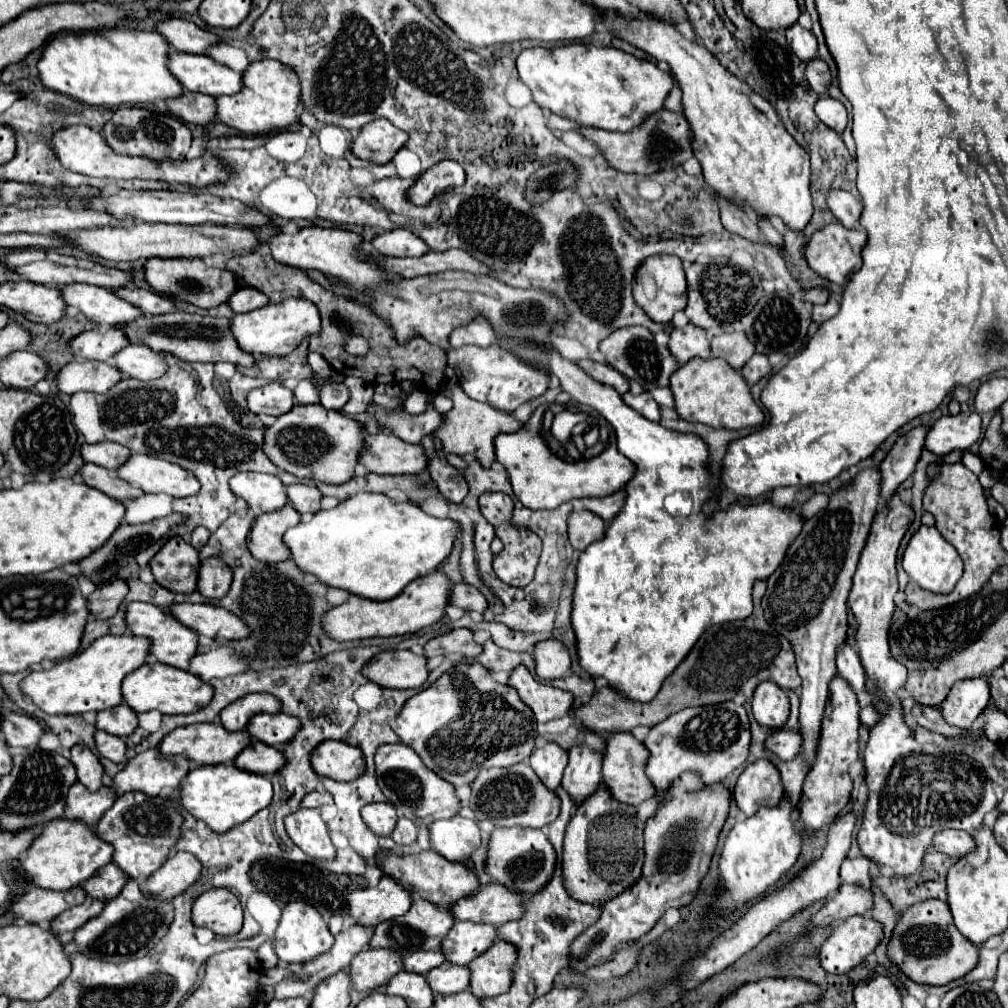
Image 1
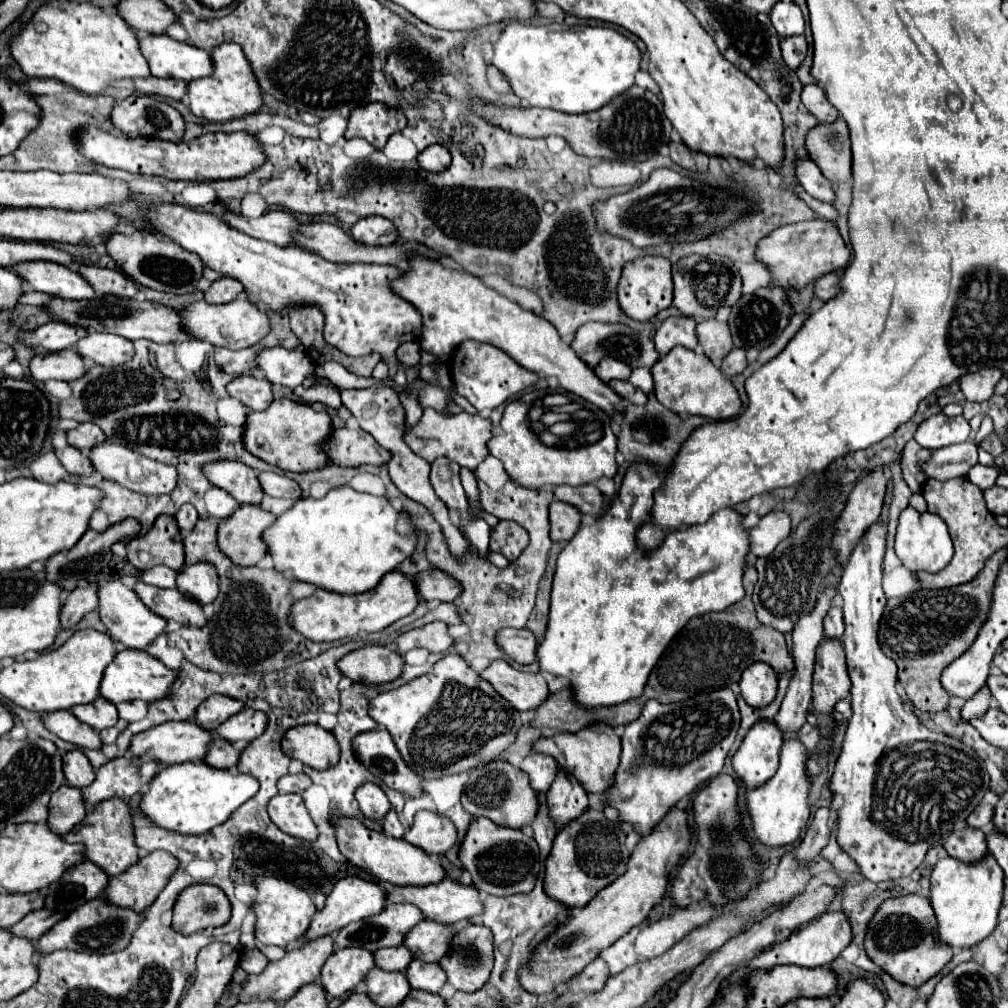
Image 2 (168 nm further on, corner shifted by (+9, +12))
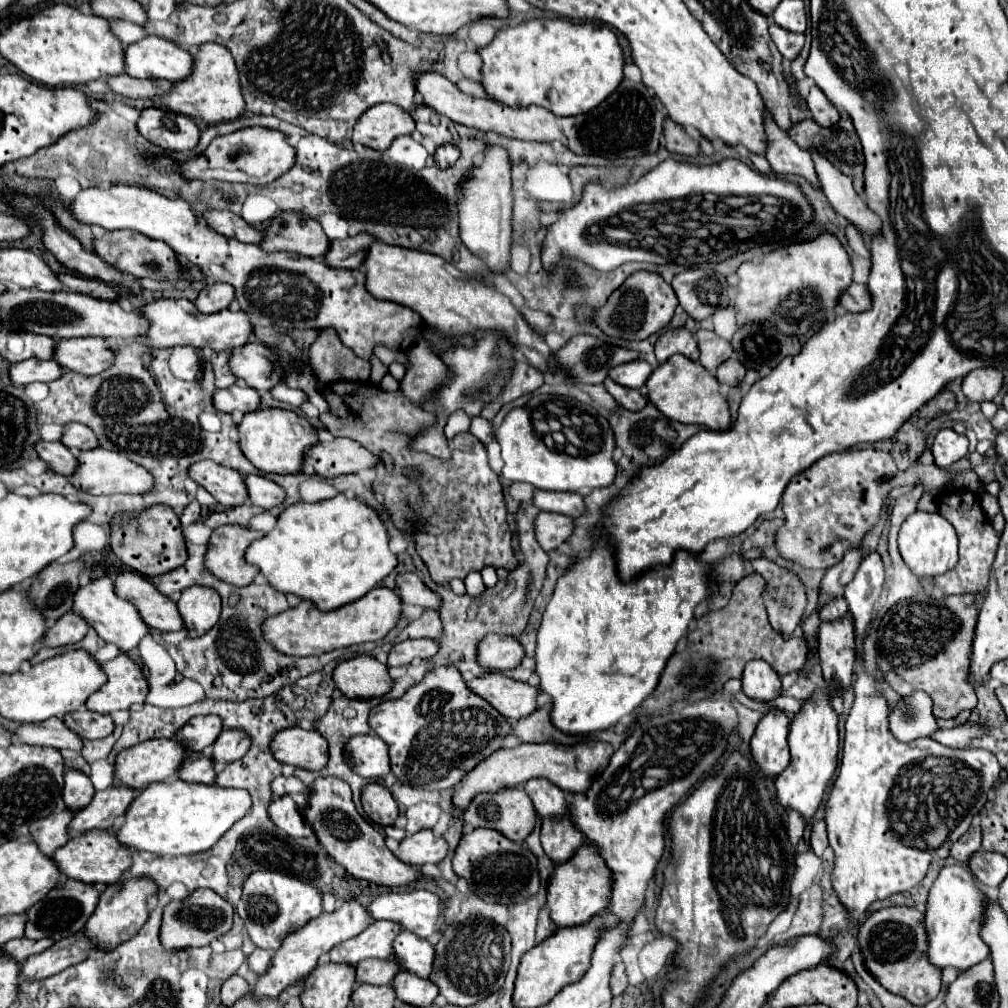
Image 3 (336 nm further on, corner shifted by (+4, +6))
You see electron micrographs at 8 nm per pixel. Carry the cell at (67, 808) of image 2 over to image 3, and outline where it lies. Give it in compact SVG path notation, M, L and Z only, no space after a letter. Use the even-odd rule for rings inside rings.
M63 808L31 824L31 836L47 856L53 856L53 852L59 846L67 844L71 820L73 820L73 812L69 808Z

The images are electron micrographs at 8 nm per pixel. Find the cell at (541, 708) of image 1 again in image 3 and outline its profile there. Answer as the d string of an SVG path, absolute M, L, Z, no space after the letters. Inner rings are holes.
M489 672L481 678L467 682L467 686L475 690L475 694L491 702L491 706L495 706L503 716L511 720L525 718L525 714L537 710L539 688L527 682L507 678L501 672Z

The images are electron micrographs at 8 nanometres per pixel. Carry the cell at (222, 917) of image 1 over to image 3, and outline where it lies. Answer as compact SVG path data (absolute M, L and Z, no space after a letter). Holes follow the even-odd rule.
M195 890L183 900L171 900L163 912L161 924L161 944L167 950L181 950L181 948L199 948L207 946L211 940L223 936L233 926L233 906L213 890Z

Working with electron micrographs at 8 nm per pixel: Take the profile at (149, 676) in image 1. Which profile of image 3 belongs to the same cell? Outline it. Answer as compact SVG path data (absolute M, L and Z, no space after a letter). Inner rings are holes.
M119 654L117 658L103 664L107 674L107 684L103 684L91 698L87 700L87 708L99 714L111 714L115 710L129 710L133 704L145 704L149 694L149 682L135 664L135 660L127 654Z

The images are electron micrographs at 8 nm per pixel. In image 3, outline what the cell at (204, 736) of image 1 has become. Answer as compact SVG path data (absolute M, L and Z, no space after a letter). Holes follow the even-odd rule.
M153 738L153 740L139 742L139 744L123 750L117 756L115 780L125 784L125 786L131 786L131 788L141 788L141 786L147 786L153 782L167 780L167 778L179 774L179 768L185 760L185 752L187 750L183 748L183 744L175 738Z

